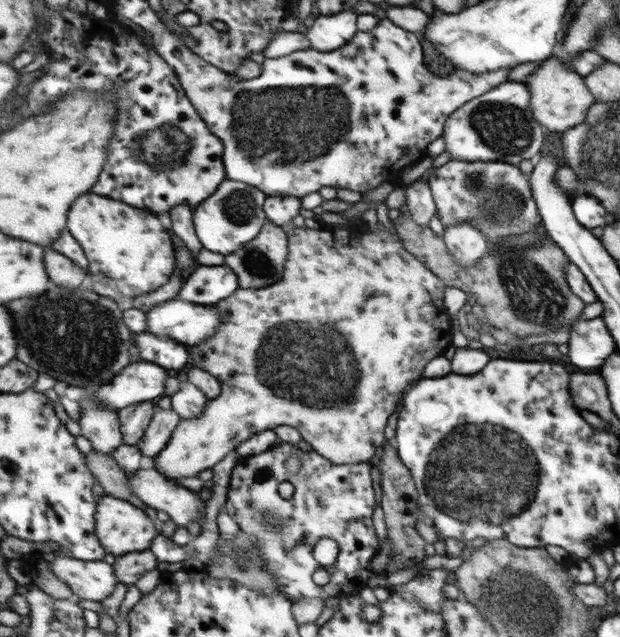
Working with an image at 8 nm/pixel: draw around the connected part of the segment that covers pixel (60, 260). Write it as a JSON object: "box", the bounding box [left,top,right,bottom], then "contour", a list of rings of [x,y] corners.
{"box":[45,248,87,288],"contour":[[[53,248],[45,252],[45,266],[49,268],[51,280],[63,288],[79,288],[87,276],[83,267]]]}

